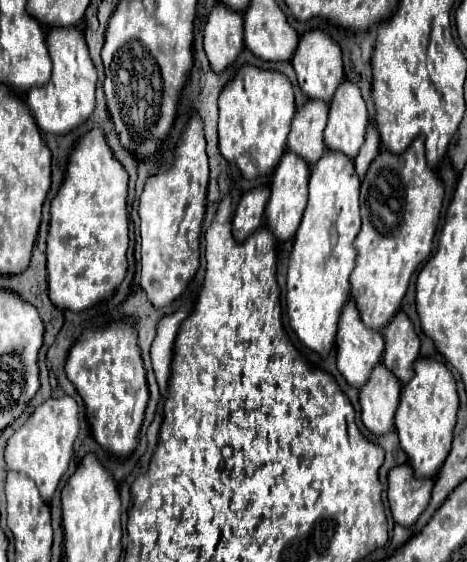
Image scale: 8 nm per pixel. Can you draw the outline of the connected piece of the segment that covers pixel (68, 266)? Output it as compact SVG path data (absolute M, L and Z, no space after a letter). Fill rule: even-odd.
M94 127L74 147L68 159L64 183L52 201L52 219L46 239L46 267L48 267L48 293L58 309L84 311L98 301L104 301L114 293L126 275L126 251L128 251L128 213L126 213L128 173L114 157L106 143L104 131Z

